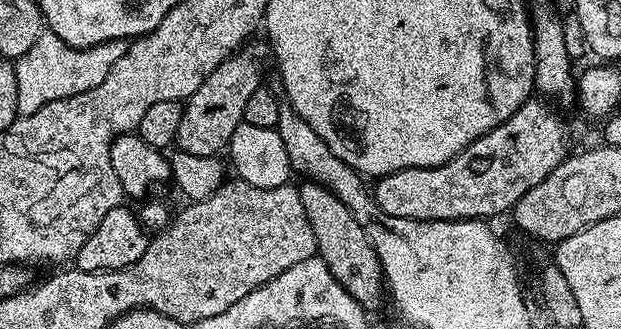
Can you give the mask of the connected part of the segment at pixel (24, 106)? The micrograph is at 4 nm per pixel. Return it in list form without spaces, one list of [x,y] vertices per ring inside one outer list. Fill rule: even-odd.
[[[43,31],[39,39],[35,39],[35,47],[23,56],[16,58],[17,82],[19,83],[19,103],[17,112],[26,117],[39,107],[51,103],[55,99],[67,99],[80,93],[90,93],[111,71],[111,67],[119,59],[123,59],[127,48],[124,40],[105,41],[101,45],[93,45],[90,49],[73,49],[59,35]]]

